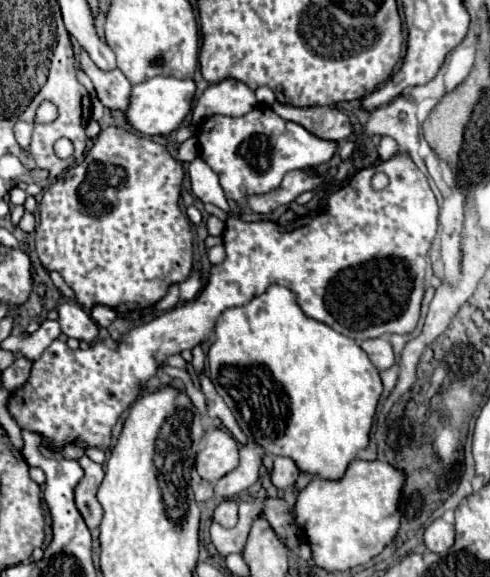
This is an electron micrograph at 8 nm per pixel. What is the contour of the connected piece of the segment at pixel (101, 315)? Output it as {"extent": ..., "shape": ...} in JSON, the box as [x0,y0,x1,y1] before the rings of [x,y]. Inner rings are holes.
{"extent":[91,306,117,326],"shape":[[[95,306],[95,308],[91,310],[91,318],[93,318],[97,324],[101,324],[101,326],[107,326],[115,316],[117,316],[117,314],[115,314],[111,308],[107,308],[107,306]]]}

